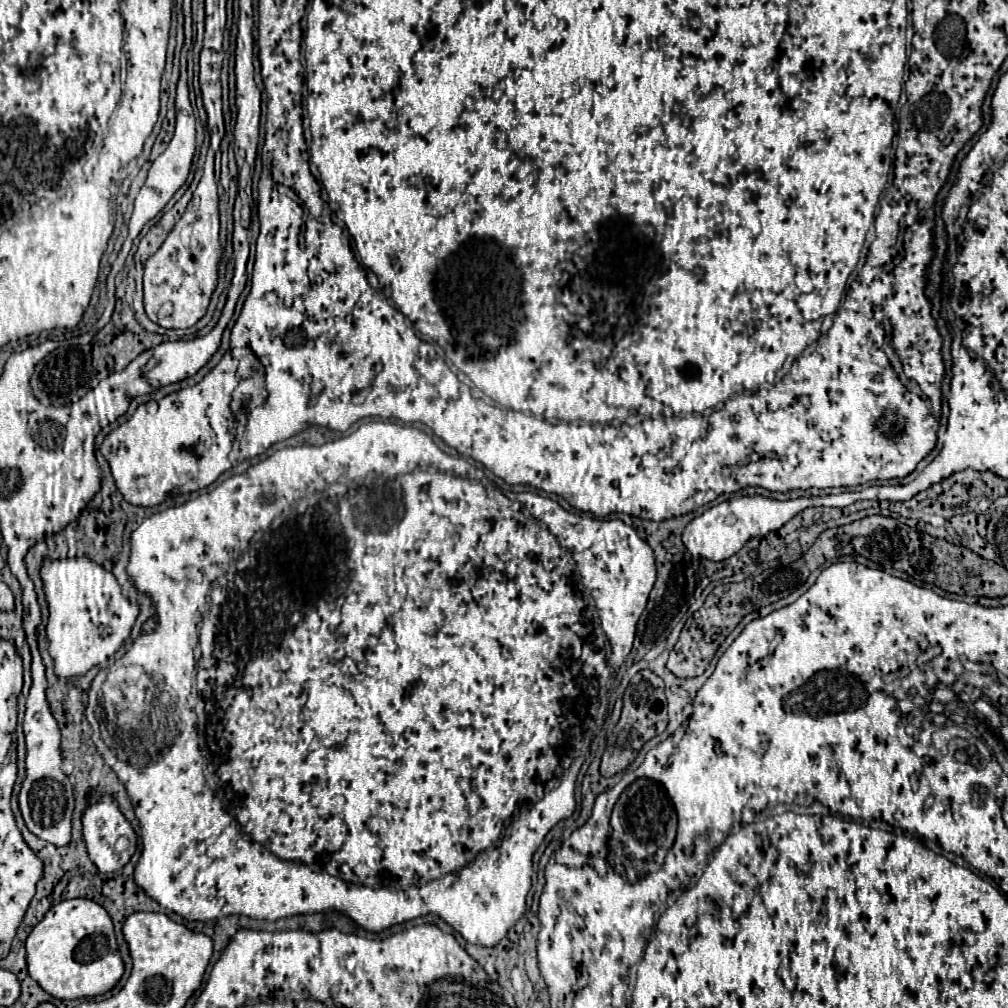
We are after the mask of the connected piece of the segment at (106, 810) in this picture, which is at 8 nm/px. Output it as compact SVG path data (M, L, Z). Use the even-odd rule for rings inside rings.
M90 791L90 803L84 809L82 827L84 827L82 833L84 833L86 847L88 847L88 855L90 855L90 859L96 863L96 867L102 873L120 871L130 861L130 857L136 851L136 833L134 833L132 825L126 821L126 817L120 813L120 809L118 809L118 805L116 805L112 795L102 795L100 799L96 799L96 791ZM118 837L126 837L130 841L130 847L126 851L122 851L122 853L118 853L114 849L114 843L118 841Z

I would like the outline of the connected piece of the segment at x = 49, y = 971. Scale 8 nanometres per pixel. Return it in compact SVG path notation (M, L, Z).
M70 899L54 905L26 939L30 977L56 999L84 999L110 991L124 975L114 923L104 907L90 899Z

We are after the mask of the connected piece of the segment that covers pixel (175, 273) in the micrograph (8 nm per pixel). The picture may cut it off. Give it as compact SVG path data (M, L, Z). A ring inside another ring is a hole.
M206 158L204 174L194 191L186 213L174 225L162 247L146 261L144 265L144 309L150 321L158 323L166 329L186 329L192 327L200 317L204 317L210 295L214 293L218 281L218 265L221 258L222 247L218 243L218 184L214 175L214 158Z

